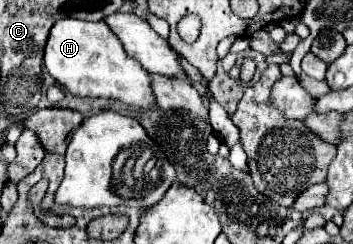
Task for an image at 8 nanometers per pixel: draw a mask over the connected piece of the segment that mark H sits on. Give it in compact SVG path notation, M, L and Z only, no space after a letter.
M77 18L57 20L51 28L43 62L47 72L73 96L119 100L141 110L157 108L149 72L135 58L125 54L121 40L105 22L87 22Z

